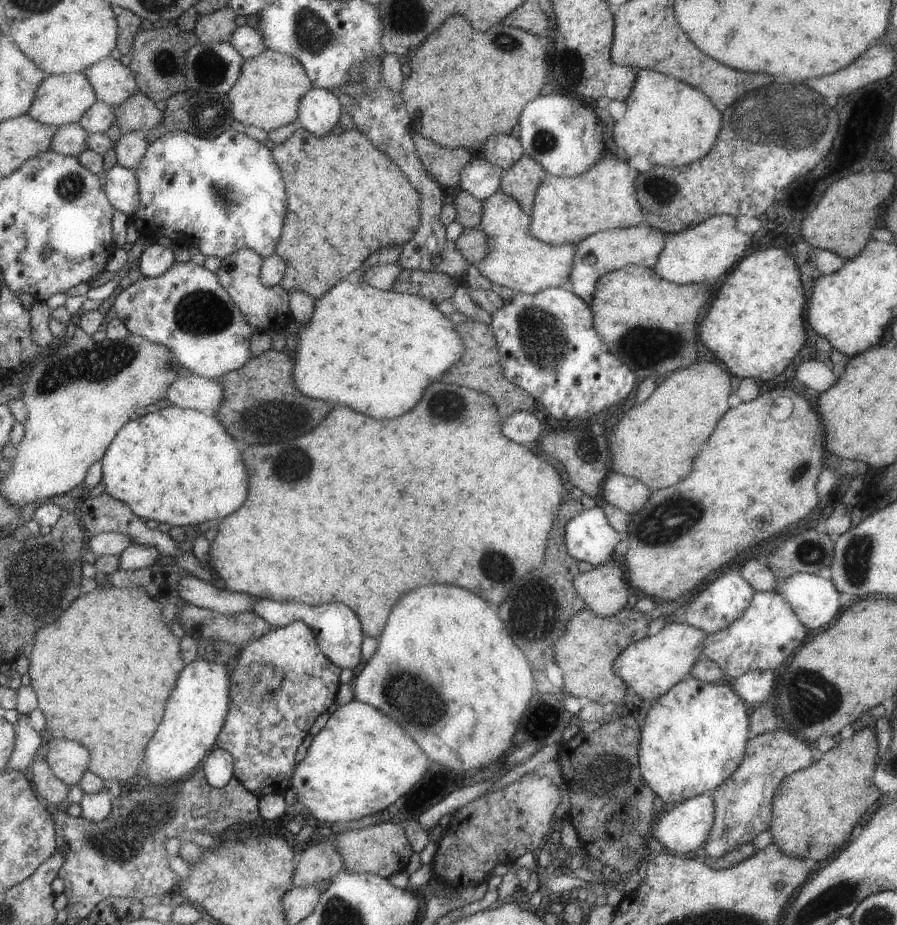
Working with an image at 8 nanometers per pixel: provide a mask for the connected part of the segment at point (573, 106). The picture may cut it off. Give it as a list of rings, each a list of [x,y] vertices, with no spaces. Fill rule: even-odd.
[[[554,89],[550,96],[538,96],[524,108],[524,120],[516,134],[525,154],[539,162],[555,177],[575,177],[588,171],[602,156],[604,142],[596,138],[598,120],[592,108],[580,104],[580,98]]]

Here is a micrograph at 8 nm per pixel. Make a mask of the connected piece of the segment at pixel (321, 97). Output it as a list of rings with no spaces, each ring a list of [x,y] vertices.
[[[315,86],[301,100],[299,108],[300,126],[317,137],[328,135],[332,126],[342,116],[340,100],[328,89],[317,89]]]

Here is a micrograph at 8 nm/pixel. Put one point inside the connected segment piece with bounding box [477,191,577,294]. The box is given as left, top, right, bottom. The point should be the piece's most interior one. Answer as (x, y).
(517, 259)

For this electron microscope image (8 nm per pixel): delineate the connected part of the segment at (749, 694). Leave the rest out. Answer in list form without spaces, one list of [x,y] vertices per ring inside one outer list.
[[[772,670],[748,671],[729,682],[744,700],[750,704],[760,704],[774,694],[776,676]]]

